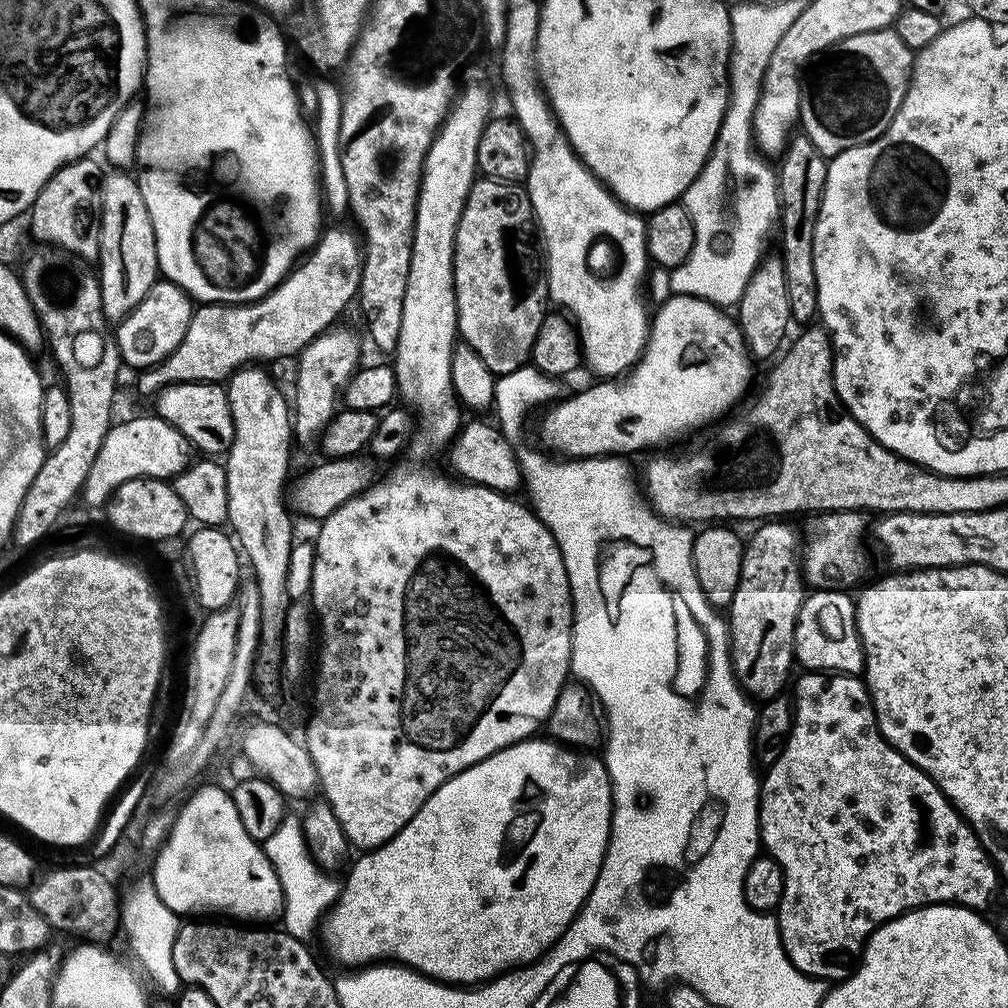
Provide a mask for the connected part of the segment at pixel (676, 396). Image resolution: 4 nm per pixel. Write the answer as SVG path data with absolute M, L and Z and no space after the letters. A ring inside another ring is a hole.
M679 294L669 297L657 312L655 309L648 329L648 343L627 375L596 382L600 384L585 392L574 393L569 400L557 399L543 409L545 412L540 420L540 440L549 453L559 454L564 458L583 458L620 456L627 448L632 452L639 448L655 449L657 446L667 445L664 443L675 436L686 435L688 424L711 425L717 419L716 412L723 413L731 409L745 395L744 384L752 380L753 361L746 351L739 323L733 317L731 320L724 313L727 311L723 307L712 304L709 300Z

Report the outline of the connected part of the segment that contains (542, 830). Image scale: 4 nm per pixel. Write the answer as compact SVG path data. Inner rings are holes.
M529 738L519 740L516 744L512 744L508 748L503 748L501 752L495 752L492 756L487 756L482 762L478 762L474 766L462 770L454 778L450 778L441 788L434 790L431 798L420 807L418 814L414 814L414 818L410 818L410 822L398 835L390 838L378 848L365 851L361 855L364 857L356 865L353 863L347 869L347 872L349 871L348 881L343 881L340 895L336 898L336 903L332 905L330 911L322 920L324 940L328 943L328 948L332 951L332 956L338 963L352 964L348 966L368 966L373 962L399 962L409 968L415 968L416 971L424 973L425 976L431 976L433 980L439 980L453 986L476 986L481 982L487 982L509 970L515 969L517 966L527 966L539 960L560 939L561 934L576 920L576 915L580 912L580 907L588 901L588 895L598 878L600 867L604 861L604 855L608 849L608 835L612 832L612 780L608 776L608 765L604 763L599 755L585 754L583 751L573 750L571 747L565 746L551 738L540 739Z

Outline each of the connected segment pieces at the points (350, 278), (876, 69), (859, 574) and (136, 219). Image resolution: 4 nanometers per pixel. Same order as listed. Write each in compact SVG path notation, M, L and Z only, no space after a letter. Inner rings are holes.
M342 228L325 229L311 249L306 262L295 267L283 283L273 288L263 299L244 305L199 305L192 314L190 326L179 346L162 363L141 371L138 388L144 394L155 395L171 383L219 383L238 368L258 364L260 360L278 360L295 357L314 337L327 331L342 310L357 297L360 289L362 252L359 241Z
M892 28L874 30L866 34L854 34L845 40L839 40L833 48L821 52L818 59L807 69L806 79L800 90L800 119L798 121L803 135L814 142L820 155L831 158L850 150L854 146L862 146L866 142L874 142L890 126L890 122L908 99L908 89L913 83L914 67L913 49L898 38Z
M821 512L813 515L802 536L802 575L812 590L852 590L868 572L863 512Z
M108 170L103 173L100 181L100 255L98 257L98 275L100 278L100 297L102 298L102 310L104 316L109 322L119 322L124 320L129 314L136 309L146 298L146 294L150 294L150 286L154 286L158 277L161 275L160 263L158 262L158 246L154 238L154 222L150 222L150 210L146 210L146 198L142 198L142 190L140 189L140 181L135 175L129 174L124 170Z

